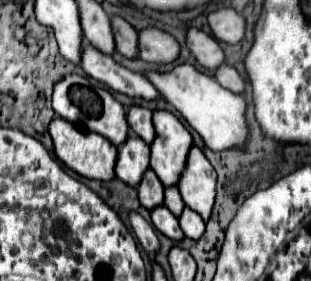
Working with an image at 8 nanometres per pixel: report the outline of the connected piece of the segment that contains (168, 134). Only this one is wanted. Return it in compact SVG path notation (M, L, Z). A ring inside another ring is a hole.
M155 110L153 126L155 140L151 144L151 170L159 176L163 186L173 186L185 166L193 138L169 110Z

